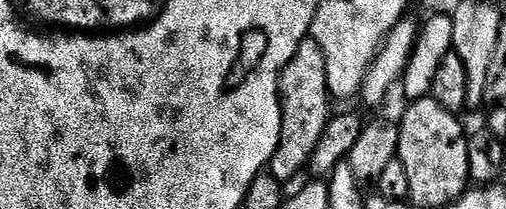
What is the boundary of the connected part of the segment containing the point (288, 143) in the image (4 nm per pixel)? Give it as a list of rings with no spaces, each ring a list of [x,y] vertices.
[[[306,38],[295,50],[291,62],[287,62],[279,77],[279,95],[281,98],[281,137],[279,146],[268,166],[271,175],[284,182],[295,178],[309,163],[316,143],[323,136],[331,117],[329,87],[327,86],[327,62],[319,42]]]

